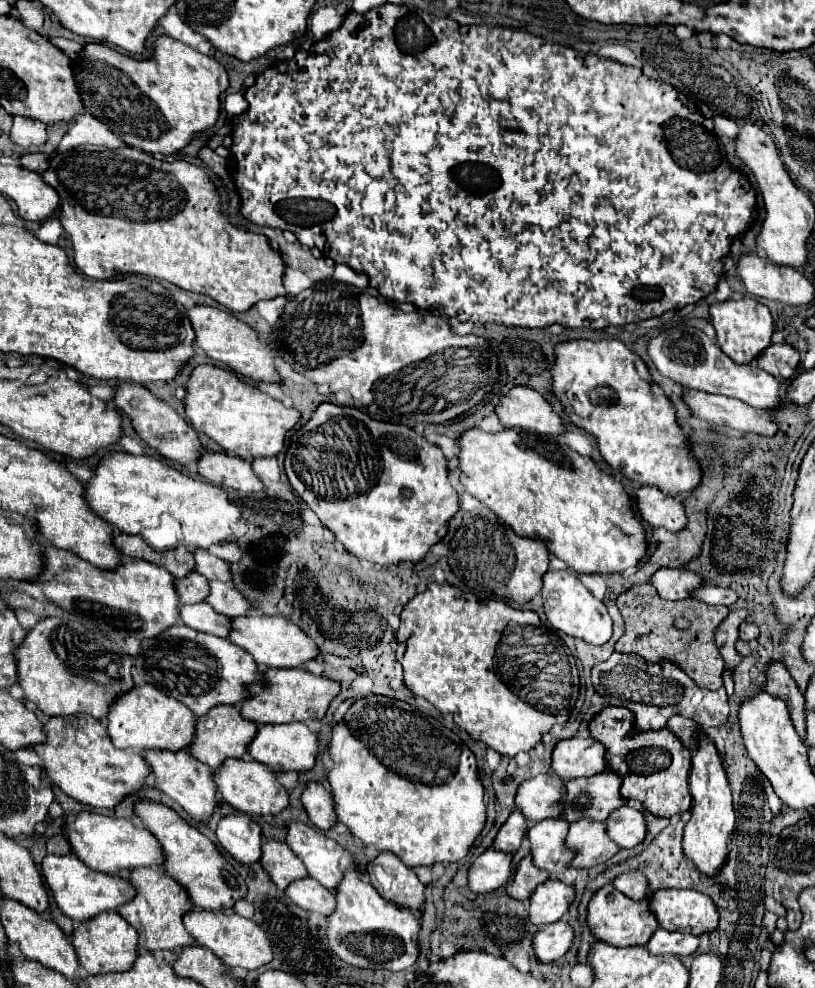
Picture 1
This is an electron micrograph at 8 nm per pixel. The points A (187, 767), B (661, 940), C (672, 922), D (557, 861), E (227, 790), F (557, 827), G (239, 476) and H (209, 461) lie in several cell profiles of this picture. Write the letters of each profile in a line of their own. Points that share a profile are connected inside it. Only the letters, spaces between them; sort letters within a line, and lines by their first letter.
A
B
C
D F
E
G H

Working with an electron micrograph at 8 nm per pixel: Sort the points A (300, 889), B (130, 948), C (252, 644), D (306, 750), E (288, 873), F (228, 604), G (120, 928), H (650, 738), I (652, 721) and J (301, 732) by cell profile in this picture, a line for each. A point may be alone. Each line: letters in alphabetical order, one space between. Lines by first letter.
A
B G
C
D J
E
F
H
I

